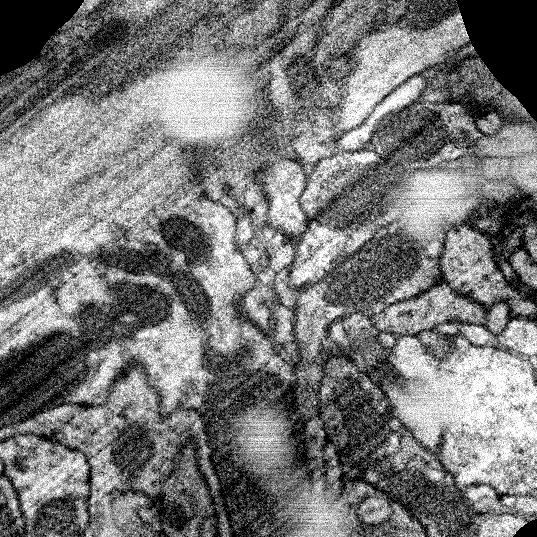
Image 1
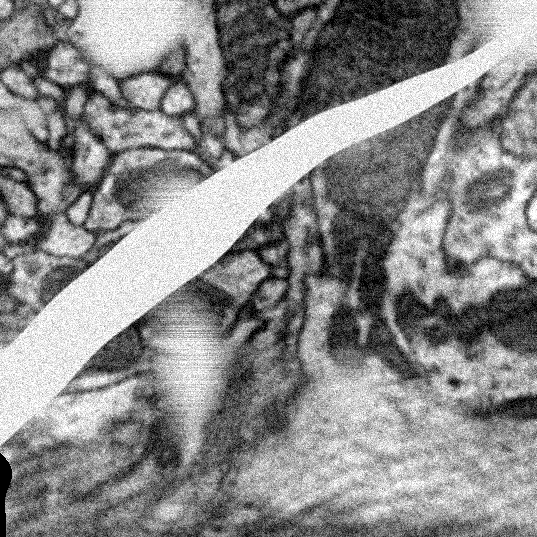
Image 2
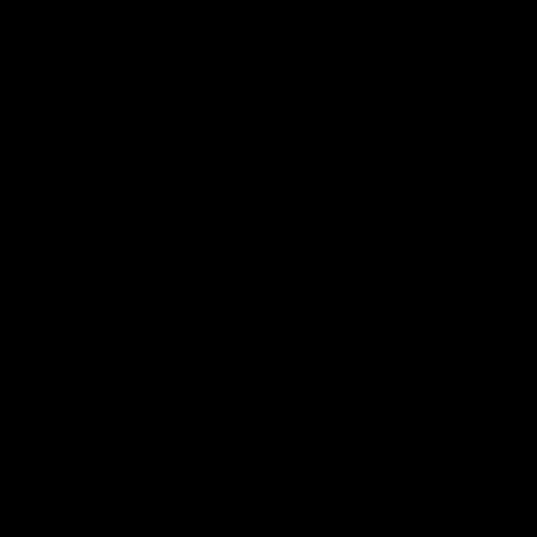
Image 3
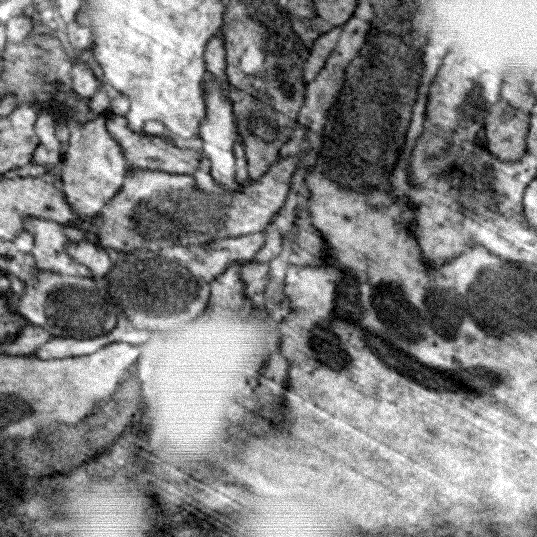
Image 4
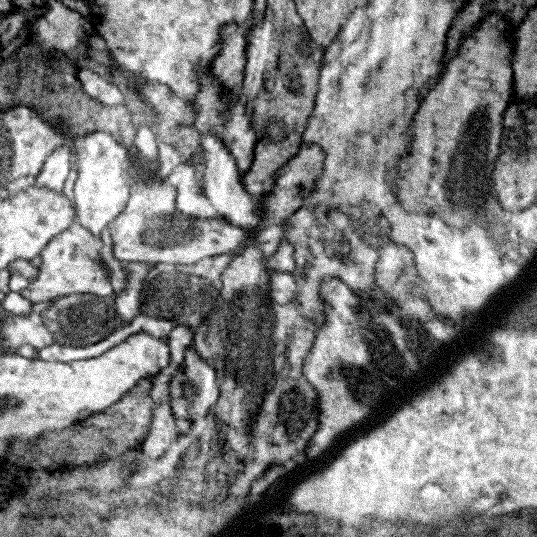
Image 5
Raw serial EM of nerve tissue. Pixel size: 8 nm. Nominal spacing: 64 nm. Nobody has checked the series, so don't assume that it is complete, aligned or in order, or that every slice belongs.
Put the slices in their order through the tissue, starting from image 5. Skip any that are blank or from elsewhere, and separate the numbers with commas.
5, 4, 1, 2

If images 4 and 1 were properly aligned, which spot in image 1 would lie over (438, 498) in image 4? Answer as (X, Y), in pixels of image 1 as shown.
(6, 157)

